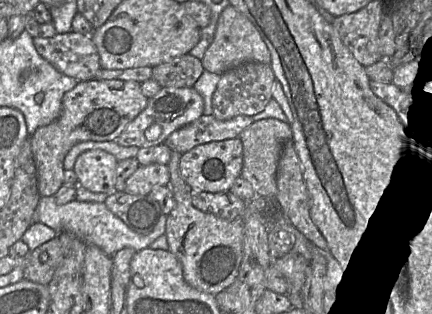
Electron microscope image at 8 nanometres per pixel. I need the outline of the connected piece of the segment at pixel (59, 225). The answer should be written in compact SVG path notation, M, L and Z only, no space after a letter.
M55 196L40 197L36 208L38 221L32 223L22 237L30 251L58 237L60 232L76 235L88 245L99 247L109 256L115 255L123 248L132 248L136 252L150 248L150 245L160 236L166 233L167 216L161 214L154 229L146 235L131 230L121 219L114 215L106 206L105 202L82 202L73 200L59 205Z

